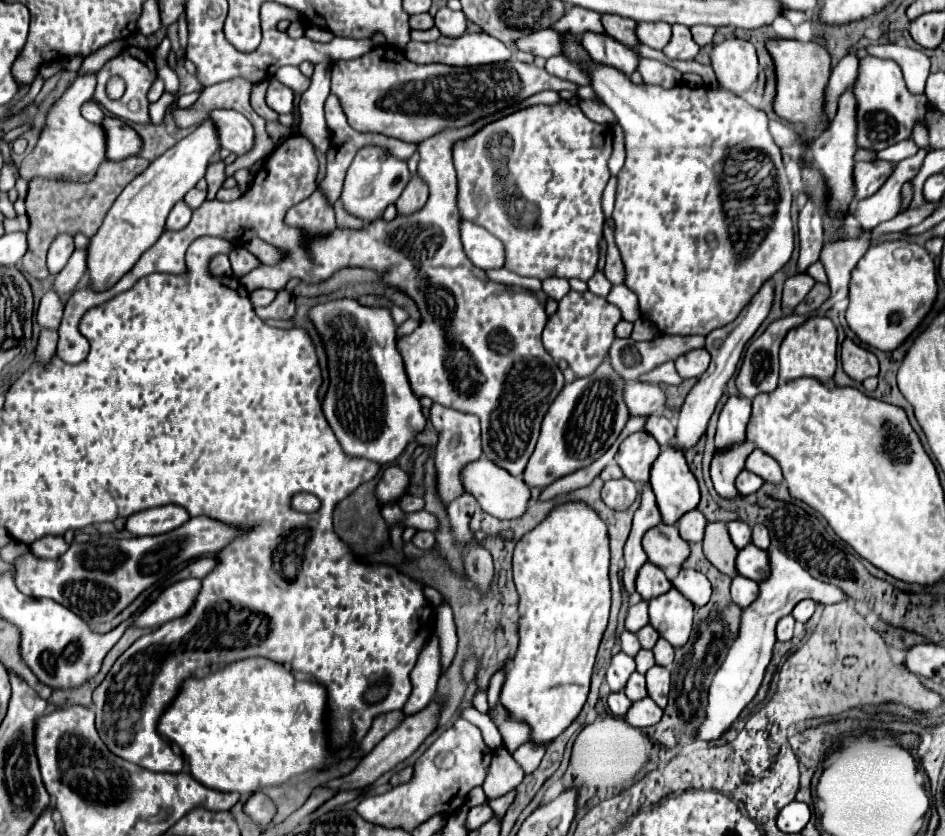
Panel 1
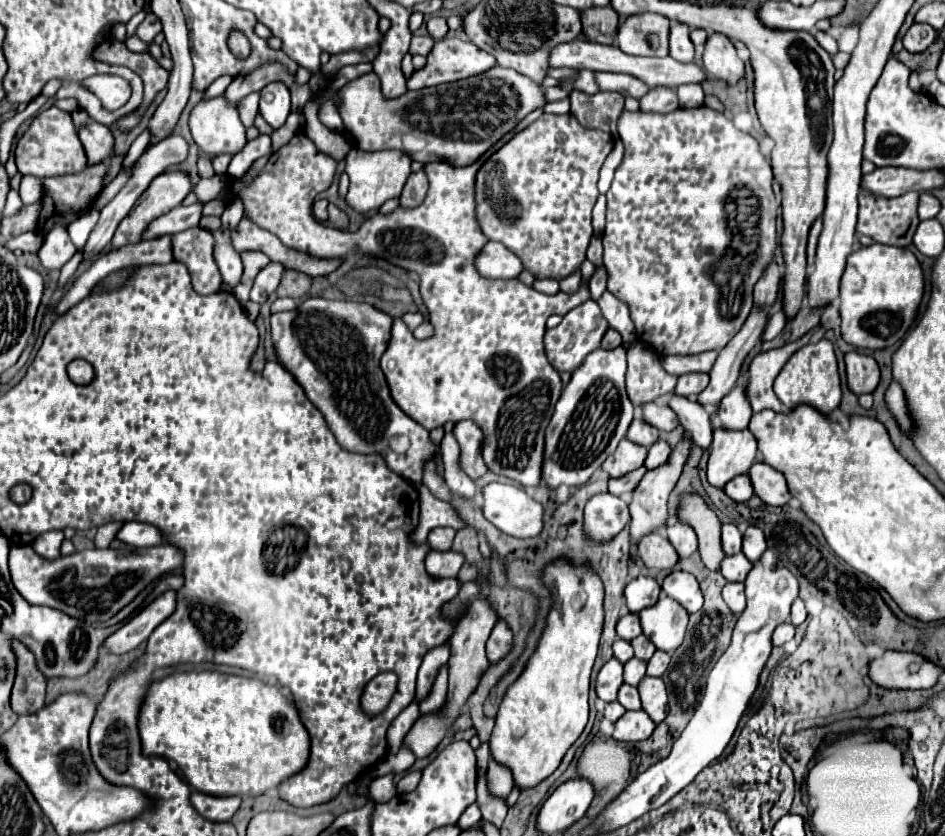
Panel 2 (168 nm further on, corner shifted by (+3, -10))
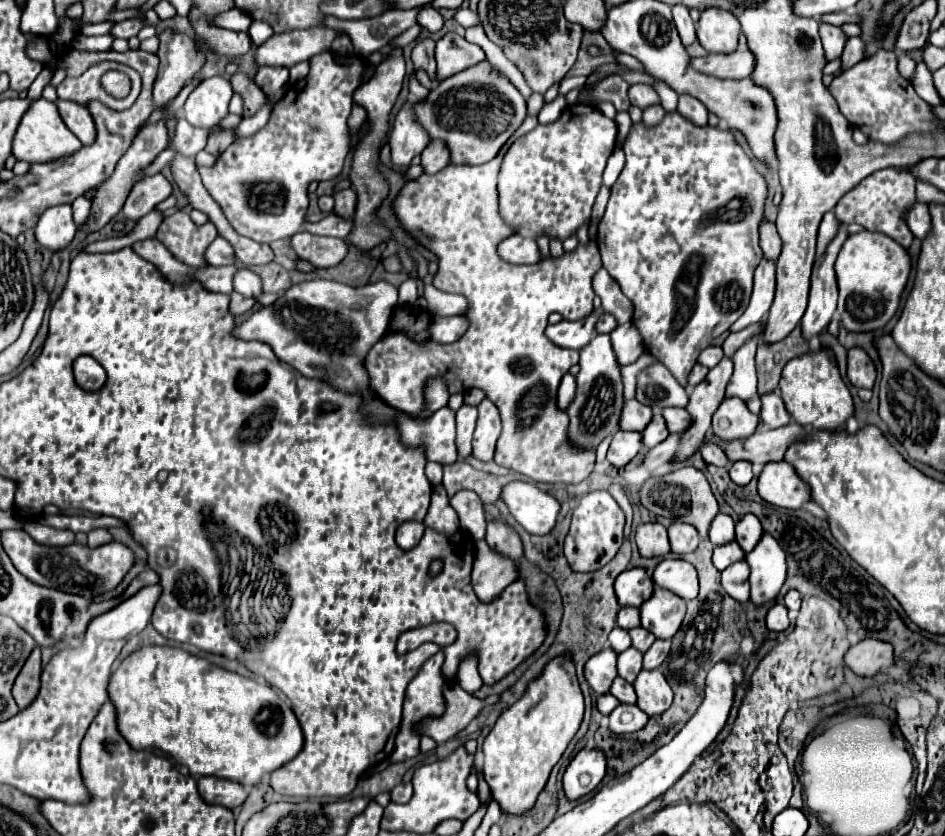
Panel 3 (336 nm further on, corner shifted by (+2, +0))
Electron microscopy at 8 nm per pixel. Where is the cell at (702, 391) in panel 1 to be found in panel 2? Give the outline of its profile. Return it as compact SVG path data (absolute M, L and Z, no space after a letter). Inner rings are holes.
M773 260L765 268L765 274L755 284L755 292L753 292L755 306L771 306L777 298L779 282L781 282L781 270L779 270L779 264Z

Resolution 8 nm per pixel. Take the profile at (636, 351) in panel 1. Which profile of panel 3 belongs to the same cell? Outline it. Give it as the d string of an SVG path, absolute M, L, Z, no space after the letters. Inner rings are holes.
M708 346L702 354L700 354L700 364L702 366L708 366L708 368L714 368L716 364L718 364L718 360L722 360L722 356L724 356L724 352L722 352L722 348L720 346Z

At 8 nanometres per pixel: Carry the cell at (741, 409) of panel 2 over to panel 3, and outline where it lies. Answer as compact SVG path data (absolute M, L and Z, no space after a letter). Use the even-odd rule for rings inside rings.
M750 340L750 344L744 344L734 356L734 374L730 378L730 384L726 388L726 396L740 398L748 402L758 392L758 378L756 378L756 342Z

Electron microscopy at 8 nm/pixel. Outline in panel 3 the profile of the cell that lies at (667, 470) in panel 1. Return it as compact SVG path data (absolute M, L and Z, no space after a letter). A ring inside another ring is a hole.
M656 412L656 416L654 416L654 420L646 426L646 430L642 432L642 442L644 442L644 446L646 448L654 448L656 444L660 444L662 440L666 440L668 438L668 428L666 428L666 422L664 422L664 418Z

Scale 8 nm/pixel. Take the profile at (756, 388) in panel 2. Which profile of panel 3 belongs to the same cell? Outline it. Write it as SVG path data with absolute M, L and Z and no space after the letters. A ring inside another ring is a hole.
M766 392L760 396L762 400L762 422L766 422L770 428L778 428L778 426L784 426L788 424L788 412L786 412L786 406L782 404L782 398L778 392Z

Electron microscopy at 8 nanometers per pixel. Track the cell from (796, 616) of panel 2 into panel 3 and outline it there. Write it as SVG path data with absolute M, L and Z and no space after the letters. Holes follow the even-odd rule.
M790 590L790 592L784 596L784 604L786 604L786 608L790 610L790 614L794 616L794 614L798 614L798 610L800 610L802 596L800 596L796 590Z

